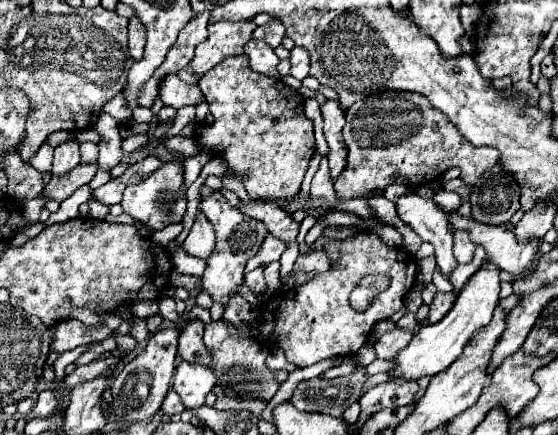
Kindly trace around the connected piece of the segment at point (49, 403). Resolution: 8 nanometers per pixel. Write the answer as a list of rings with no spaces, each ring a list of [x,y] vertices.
[[[42,391],[42,393],[38,393],[38,397],[36,397],[36,403],[34,403],[34,409],[32,409],[32,417],[48,417],[48,415],[52,415],[54,411],[56,411],[56,407],[58,407],[58,401],[56,401],[56,395],[54,395],[54,391]]]

